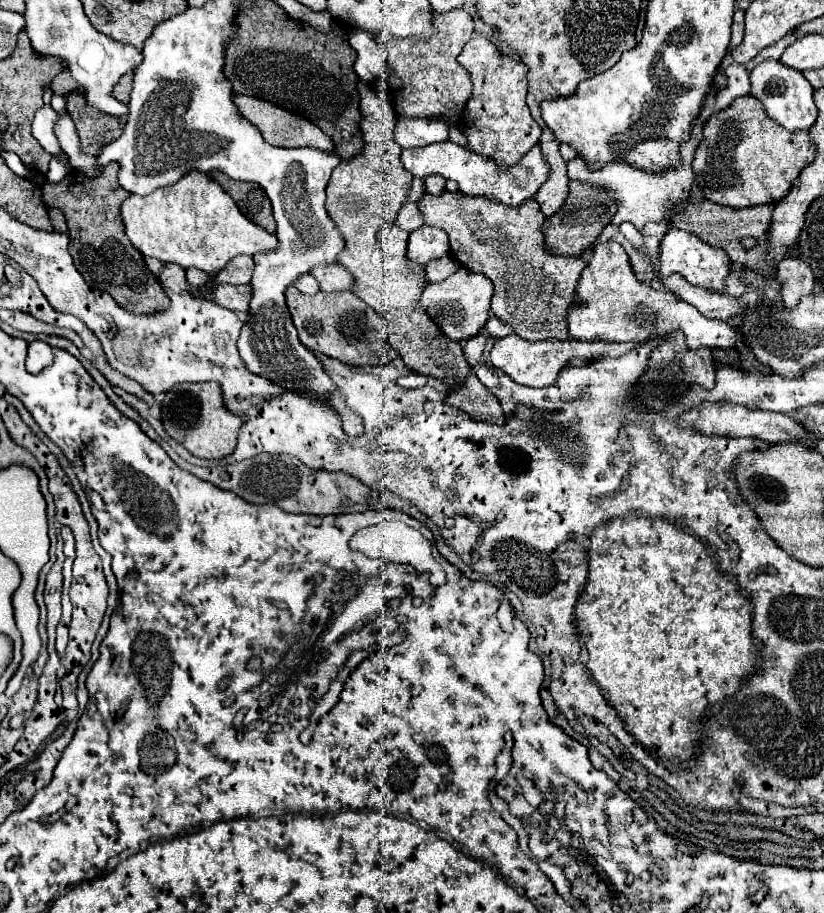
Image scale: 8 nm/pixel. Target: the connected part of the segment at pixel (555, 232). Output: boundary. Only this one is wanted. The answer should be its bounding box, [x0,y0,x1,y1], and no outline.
[544,180,616,256]

